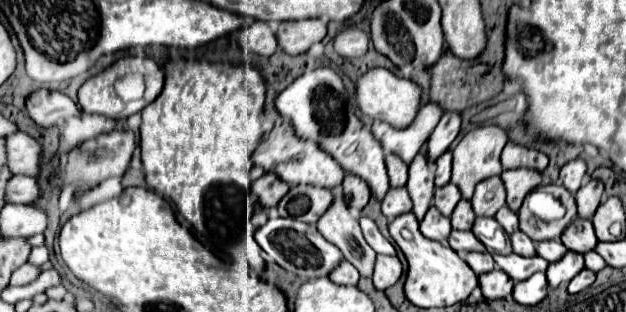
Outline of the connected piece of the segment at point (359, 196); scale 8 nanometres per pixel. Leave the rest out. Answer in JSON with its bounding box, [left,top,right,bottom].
[343,174,371,212]

